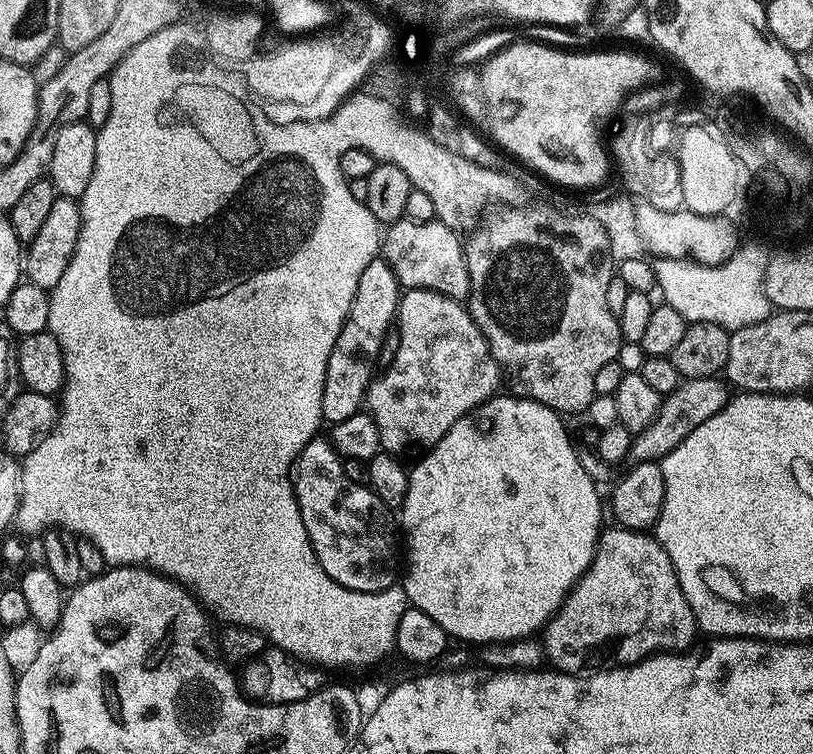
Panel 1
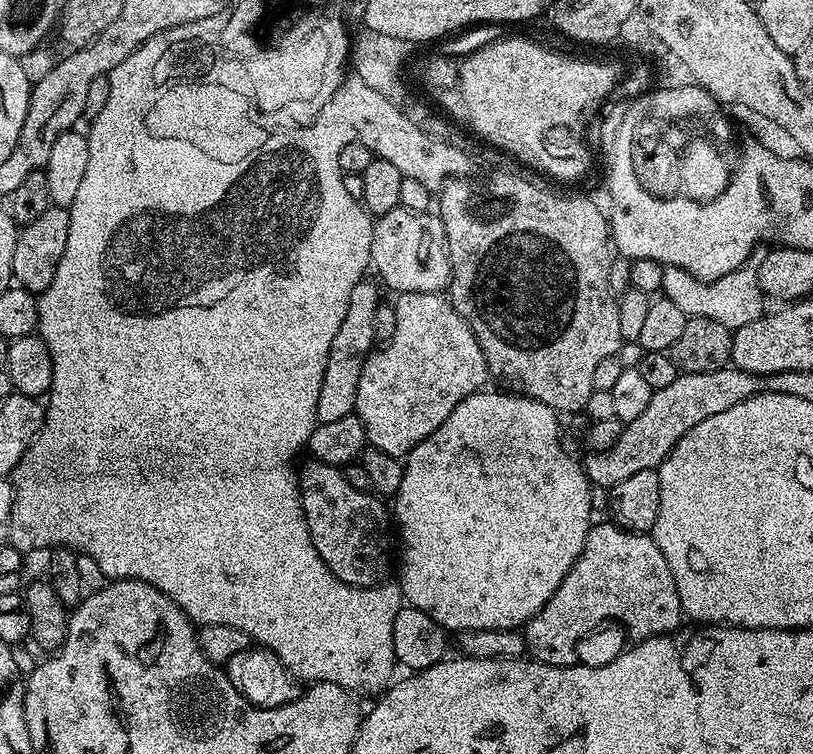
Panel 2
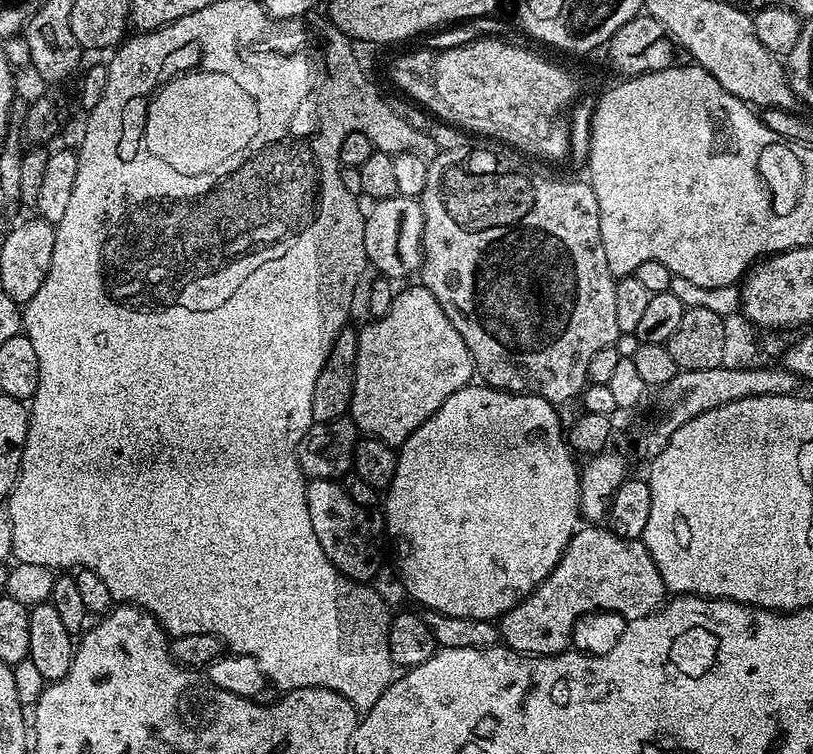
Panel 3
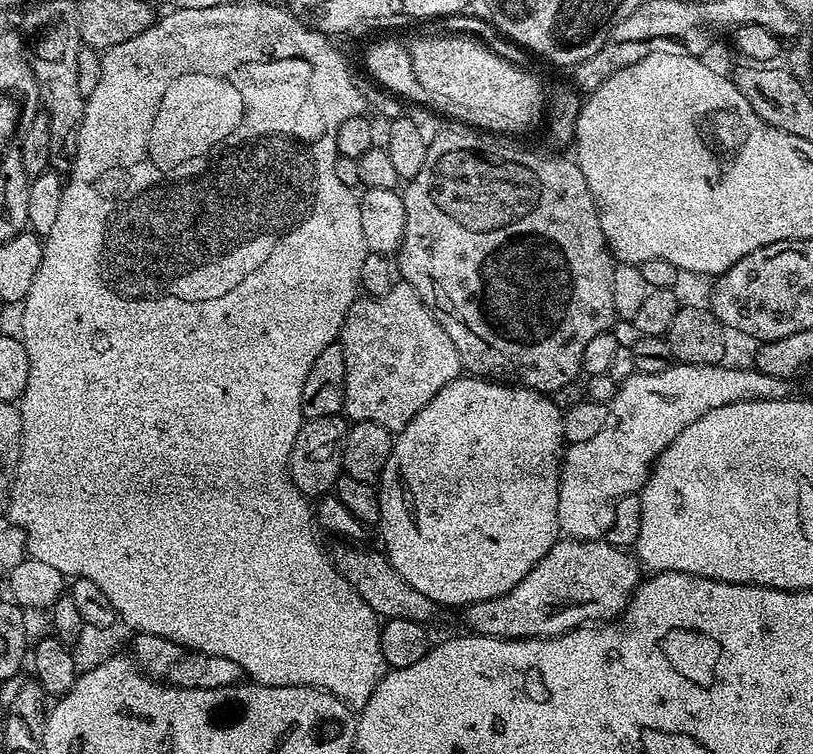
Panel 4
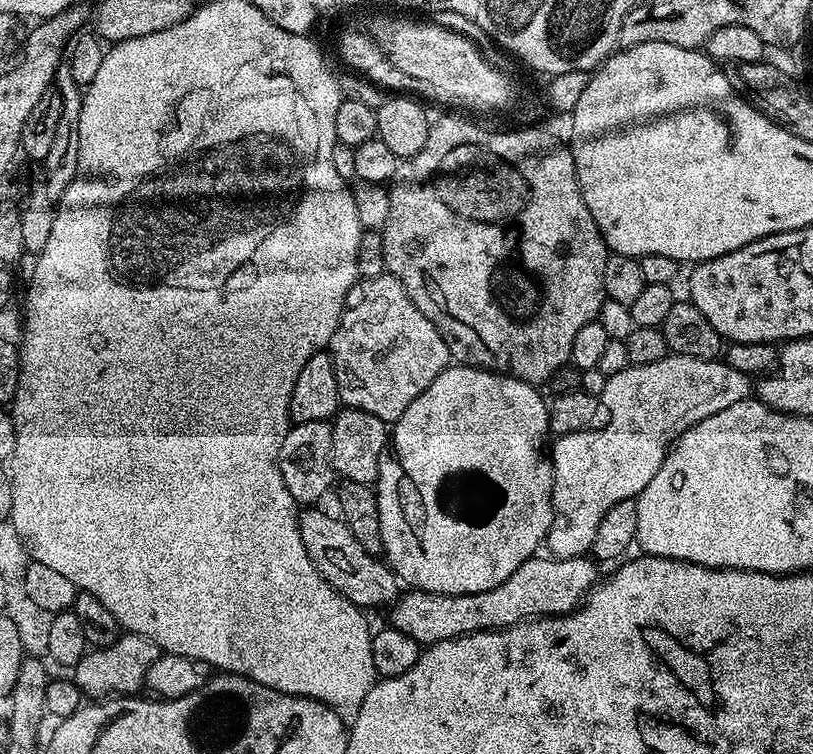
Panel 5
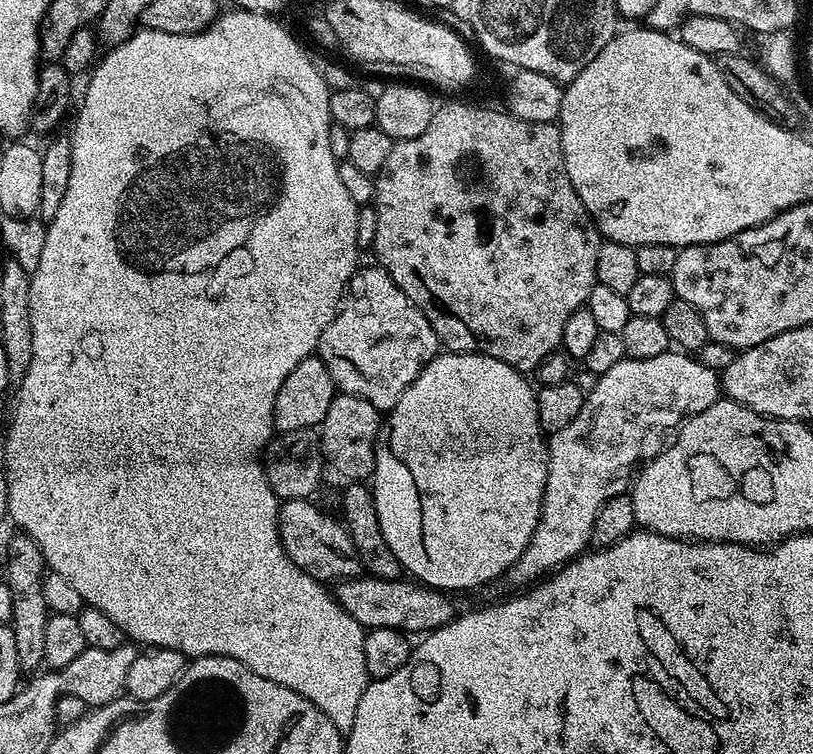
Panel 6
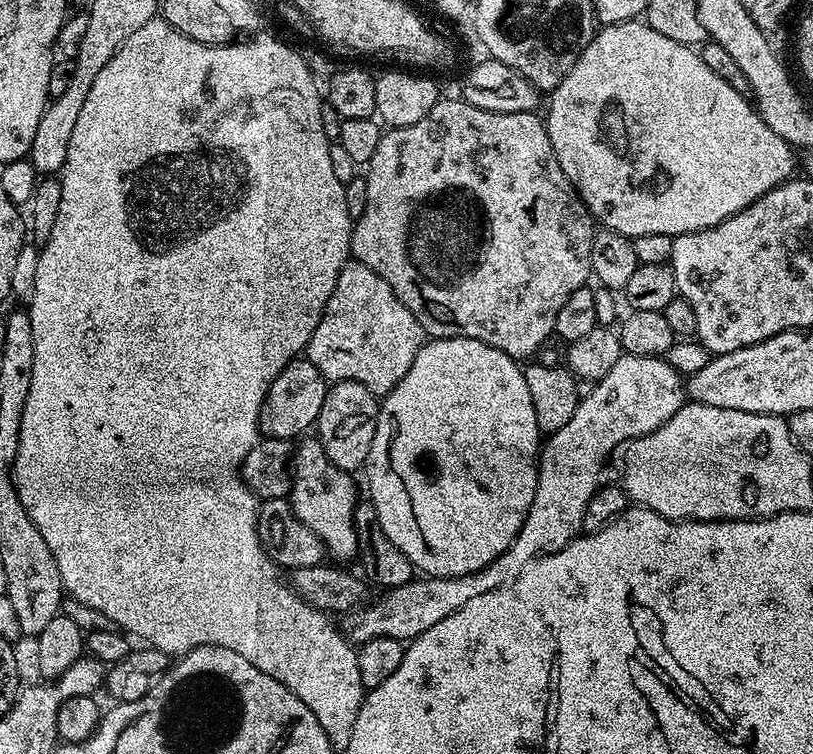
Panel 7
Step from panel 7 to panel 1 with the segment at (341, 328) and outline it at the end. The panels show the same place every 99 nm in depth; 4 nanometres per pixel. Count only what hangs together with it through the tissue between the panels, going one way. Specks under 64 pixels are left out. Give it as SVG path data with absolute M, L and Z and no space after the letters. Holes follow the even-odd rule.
M425 288L407 289L400 297L398 331L401 338L398 354L393 364L368 385L366 408L378 426L381 449L404 458L407 452L427 452L444 437L450 426L454 426L454 422L458 422L458 418L497 395L499 388L496 387L502 384L502 373L482 330L472 321L471 311L461 301Z

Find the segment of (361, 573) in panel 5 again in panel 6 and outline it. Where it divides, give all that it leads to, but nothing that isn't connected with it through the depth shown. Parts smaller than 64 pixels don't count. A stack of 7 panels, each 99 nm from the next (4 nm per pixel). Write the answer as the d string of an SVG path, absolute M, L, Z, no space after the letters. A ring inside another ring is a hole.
M307 499L281 503L280 541L290 562L321 582L351 580L361 575L358 550L354 550L354 542L347 528L335 515L327 516L318 505L312 503L316 502Z

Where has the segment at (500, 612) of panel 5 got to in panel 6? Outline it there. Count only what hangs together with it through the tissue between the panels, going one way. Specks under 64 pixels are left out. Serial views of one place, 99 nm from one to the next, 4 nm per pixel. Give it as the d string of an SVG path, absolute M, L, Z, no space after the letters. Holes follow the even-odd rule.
M361 574L351 580L341 580L335 585L336 601L342 605L364 629L397 628L405 634L429 634L456 619L458 609L447 591L430 588L408 578L383 580L377 576Z

